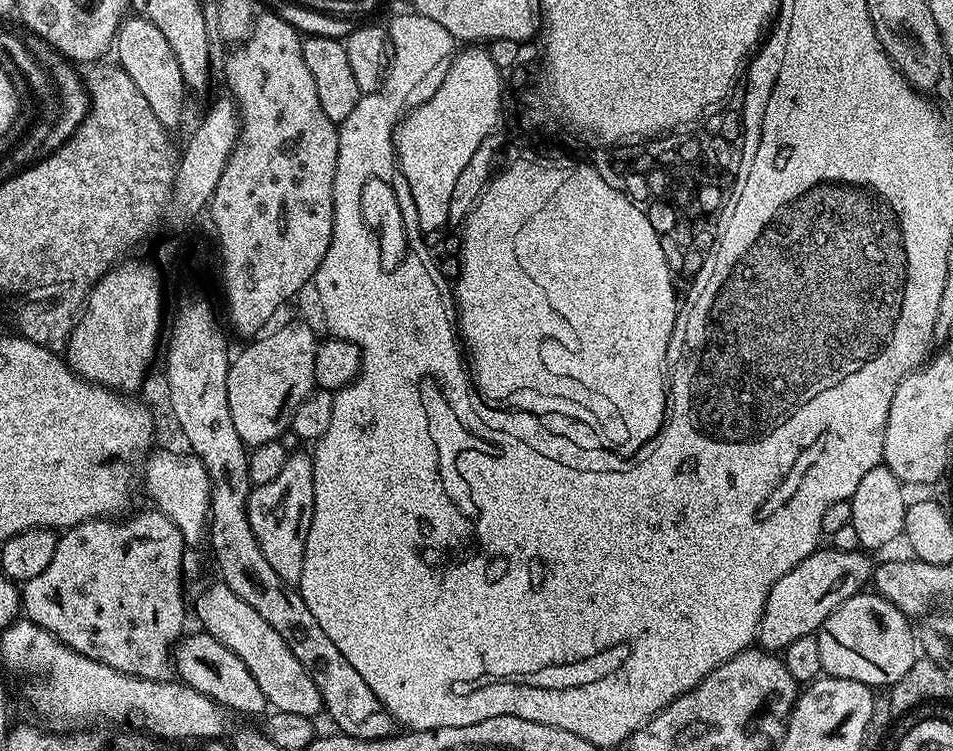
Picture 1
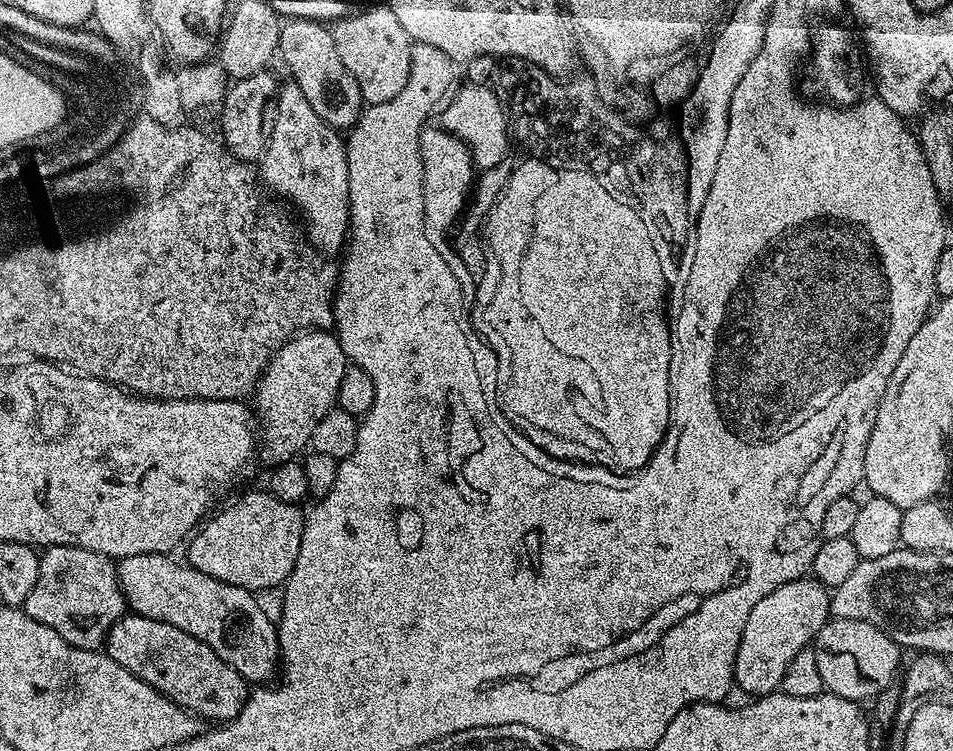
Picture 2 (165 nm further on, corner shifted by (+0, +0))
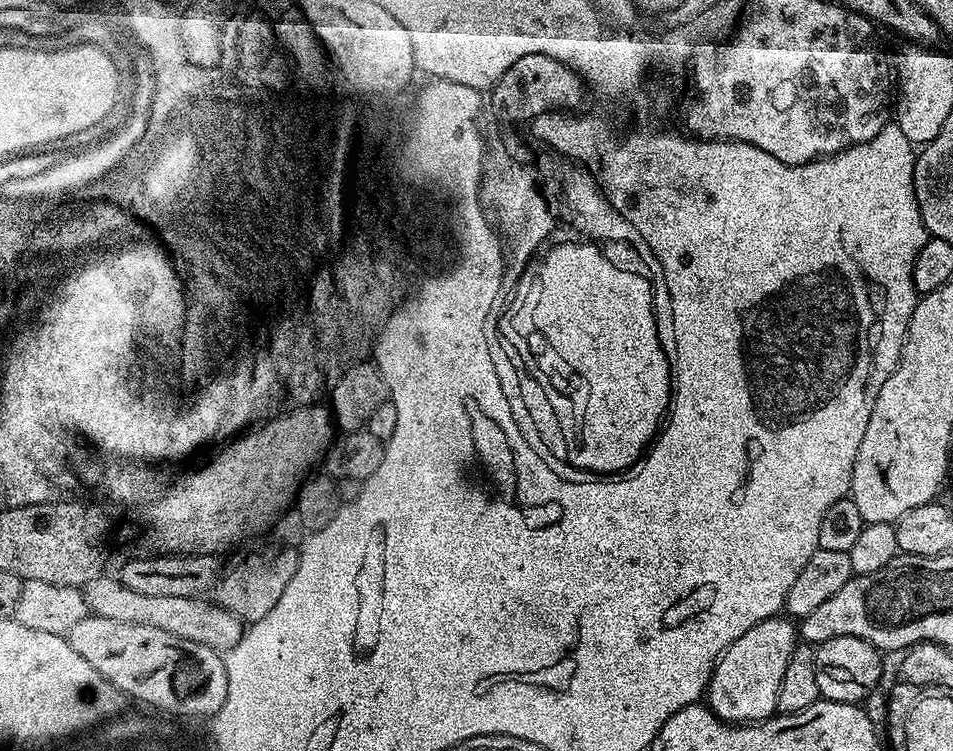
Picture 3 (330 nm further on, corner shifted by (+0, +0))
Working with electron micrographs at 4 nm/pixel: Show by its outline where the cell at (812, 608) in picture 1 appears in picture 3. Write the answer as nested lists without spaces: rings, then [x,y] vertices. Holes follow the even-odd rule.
[[[777,614],[758,622],[758,626],[750,626],[742,638],[721,654],[713,667],[706,693],[706,703],[712,713],[730,724],[754,724],[777,715],[778,686],[782,686],[786,665],[797,643],[797,625],[783,615]]]

